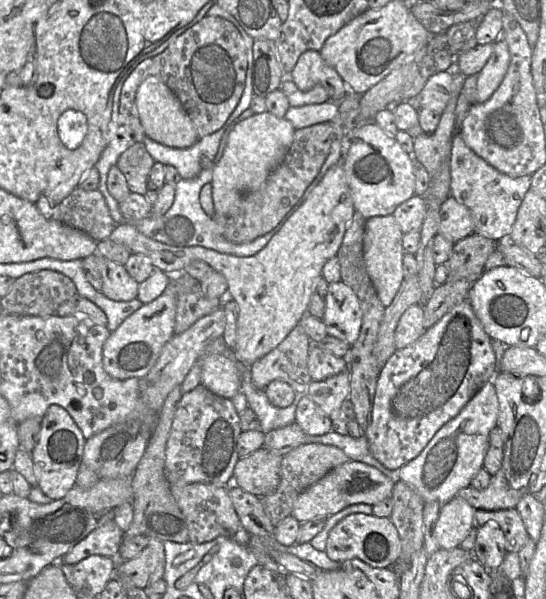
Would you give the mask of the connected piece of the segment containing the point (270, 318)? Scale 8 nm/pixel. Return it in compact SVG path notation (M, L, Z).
M340 159L338 163L327 170L304 203L289 217L265 247L253 256L238 257L199 246L169 246L143 235L130 222L118 224L109 236L109 240L126 246L131 254L142 254L148 257L155 268L169 275L184 272L184 267L194 260L201 260L215 271L221 273L227 281L227 297L238 304L236 340L230 354L237 362L251 365L276 348L291 330L300 323L302 317L308 313L308 306L316 287L317 279L322 276L322 269L326 262L337 256L354 212L355 208L344 170L343 159Z

